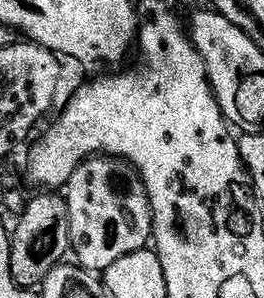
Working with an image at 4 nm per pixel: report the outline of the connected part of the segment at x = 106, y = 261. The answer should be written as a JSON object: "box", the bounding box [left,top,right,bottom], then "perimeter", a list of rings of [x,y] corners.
{"box":[65,155,151,274],"perimeter":[[[96,155],[77,167],[65,186],[70,252],[82,268],[102,274],[117,259],[148,248],[151,204],[139,172],[129,162],[110,155]]]}

